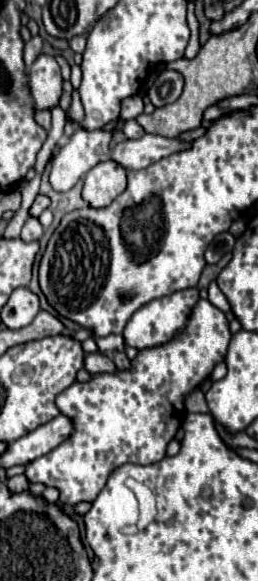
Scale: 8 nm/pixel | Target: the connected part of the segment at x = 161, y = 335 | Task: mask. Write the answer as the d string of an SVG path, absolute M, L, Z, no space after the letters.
M187 288L187 290L173 292L169 296L163 296L159 300L153 300L151 304L145 304L127 322L127 326L123 330L125 344L129 344L137 350L143 350L143 348L153 348L153 346L161 346L161 344L169 342L177 332L181 332L185 328L187 316L189 316L189 312L191 312L191 308L195 306L197 300L199 300L199 290L197 288Z

